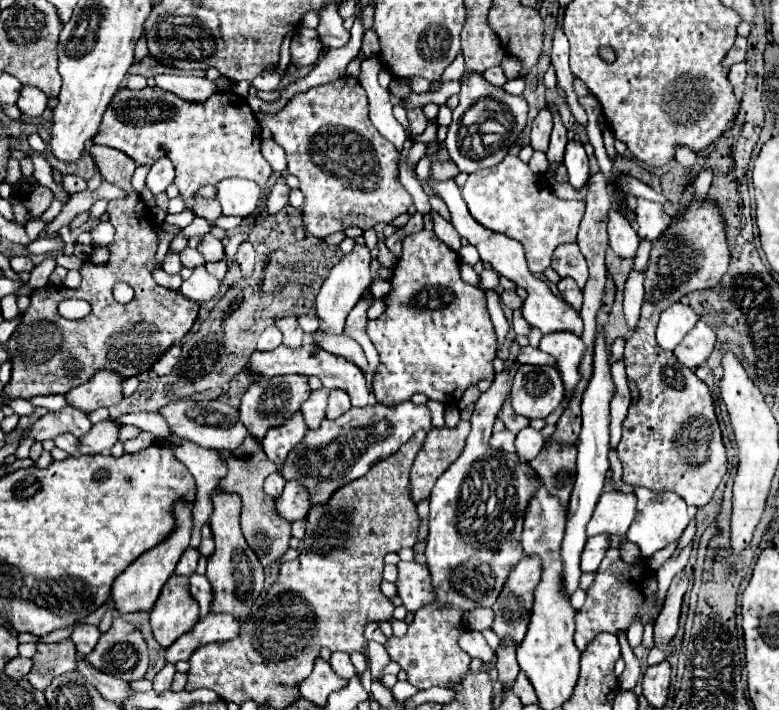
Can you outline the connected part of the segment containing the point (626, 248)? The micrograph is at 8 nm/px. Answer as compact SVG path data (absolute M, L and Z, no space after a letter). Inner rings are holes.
M610 210L608 214L608 236L610 236L610 248L614 250L616 256L626 260L636 258L640 238L636 230L630 226L630 222L622 214L616 214L616 210Z

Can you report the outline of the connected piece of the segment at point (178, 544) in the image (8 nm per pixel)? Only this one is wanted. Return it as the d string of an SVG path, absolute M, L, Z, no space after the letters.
M178 500L172 510L174 516L174 530L164 538L158 546L146 550L136 558L116 580L112 586L112 602L120 612L140 612L140 610L150 610L164 586L164 582L172 576L176 562L180 560L180 554L190 546L190 534L194 526L194 516L192 516L192 506L186 500Z

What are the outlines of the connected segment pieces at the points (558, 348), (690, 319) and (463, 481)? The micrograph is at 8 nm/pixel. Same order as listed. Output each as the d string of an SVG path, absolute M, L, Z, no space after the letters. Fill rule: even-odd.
M552 332L542 336L540 350L552 354L558 360L558 370L566 386L566 398L572 396L572 390L578 382L578 364L584 354L582 340L572 332Z
M676 302L660 314L660 322L656 328L658 346L664 350L674 350L682 338L694 328L698 322L698 314L684 302Z
M514 362L508 370L502 370L492 380L492 386L480 394L474 414L470 418L472 430L466 440L466 446L456 462L450 464L450 468L438 478L432 494L430 494L430 532L426 542L425 556L430 576L432 576L432 594L434 600L424 604L418 612L414 622L408 628L408 634L404 638L390 638L386 642L386 650L392 660L400 664L404 672L408 672L408 682L426 690L432 686L442 688L454 688L458 686L470 666L470 656L458 646L458 638L464 634L464 612L472 610L476 606L492 606L502 590L502 584L508 576L508 570L516 566L516 562L524 556L522 552L522 528L524 528L524 516L528 510L530 500L536 496L540 488L540 476L532 470L532 466L520 462L518 454L510 454L504 450L496 450L488 444L492 434L492 424L496 420L496 414L500 412L506 396L512 388L512 378L518 372L520 362Z

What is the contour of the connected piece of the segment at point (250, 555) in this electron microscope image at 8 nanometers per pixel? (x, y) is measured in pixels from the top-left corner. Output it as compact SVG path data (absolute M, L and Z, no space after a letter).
M216 492L212 496L214 512L210 516L210 528L214 534L216 550L208 558L206 578L212 584L212 602L210 610L216 614L232 614L238 620L244 620L252 614L256 600L262 594L264 586L264 566L260 564L258 556L246 544L240 532L240 496L238 494L224 494Z

